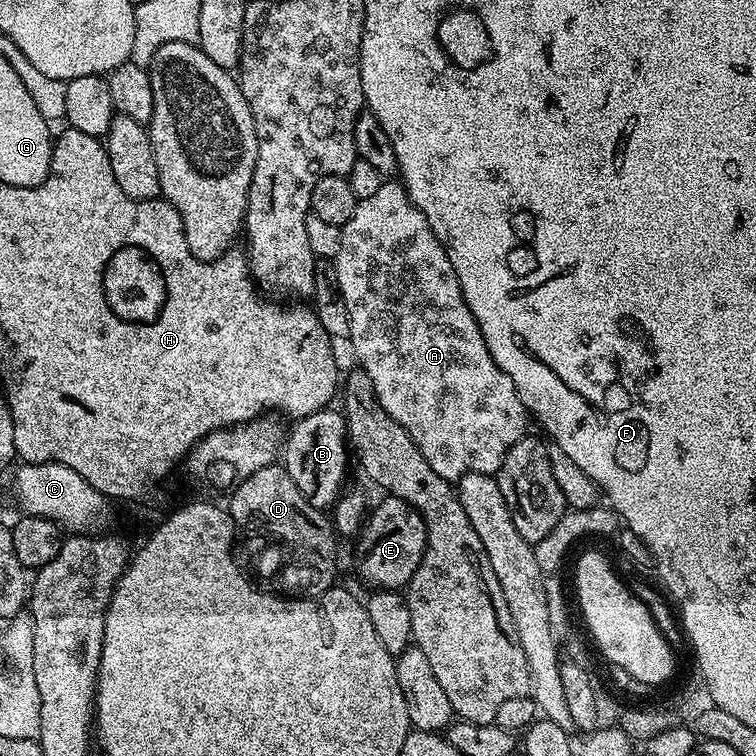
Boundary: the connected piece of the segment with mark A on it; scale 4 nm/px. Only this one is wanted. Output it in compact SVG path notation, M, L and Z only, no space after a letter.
M386 182L378 186L378 190L371 198L357 200L354 218L346 222L341 228L342 246L338 250L336 259L336 273L338 286L342 298L346 302L346 310L350 318L350 334L348 340L360 359L359 367L370 378L372 389L376 395L376 402L380 408L398 422L410 434L410 438L418 446L422 458L430 462L430 470L438 474L438 478L446 478L449 482L459 482L466 474L486 474L491 476L499 473L502 458L529 431L530 417L524 409L522 398L518 398L518 390L514 390L514 382L502 370L498 370L498 362L490 358L490 350L486 350L486 338L482 338L482 330L478 330L478 322L474 322L474 314L470 314L470 306L466 306L462 286L458 282L458 274L454 274L454 266L450 266L450 258L446 258L446 250L438 242L434 230L430 230L430 222L416 208L415 202L408 196L408 192L400 182Z

